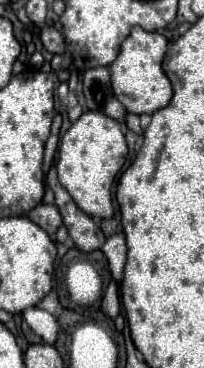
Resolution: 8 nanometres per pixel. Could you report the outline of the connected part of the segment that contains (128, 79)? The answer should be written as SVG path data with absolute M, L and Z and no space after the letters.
M134 27L128 39L122 43L118 59L110 65L112 71L112 91L116 99L126 107L128 113L154 113L168 105L172 99L172 85L162 69L162 59L166 55L168 39L160 33L144 31L142 27Z

